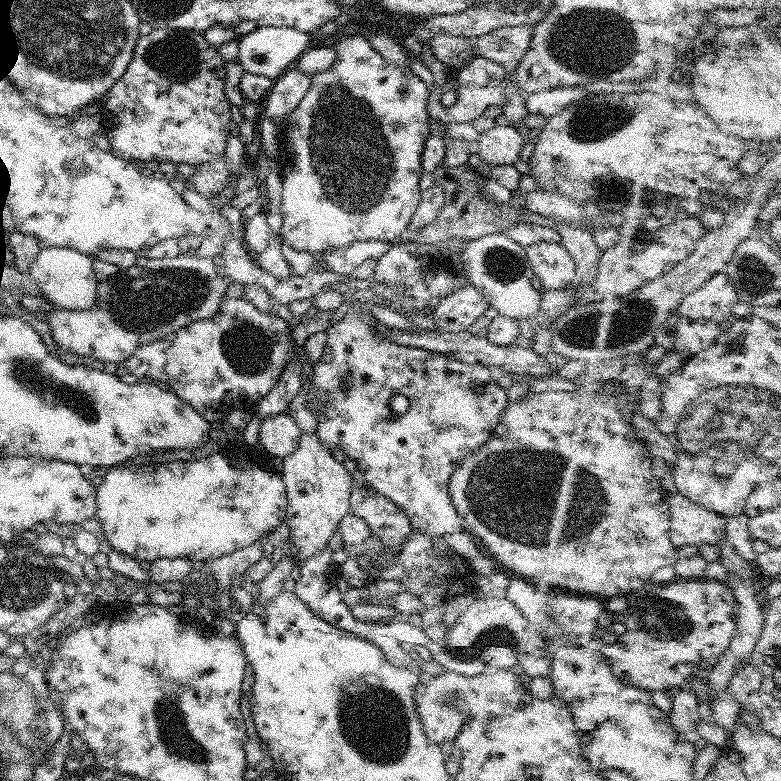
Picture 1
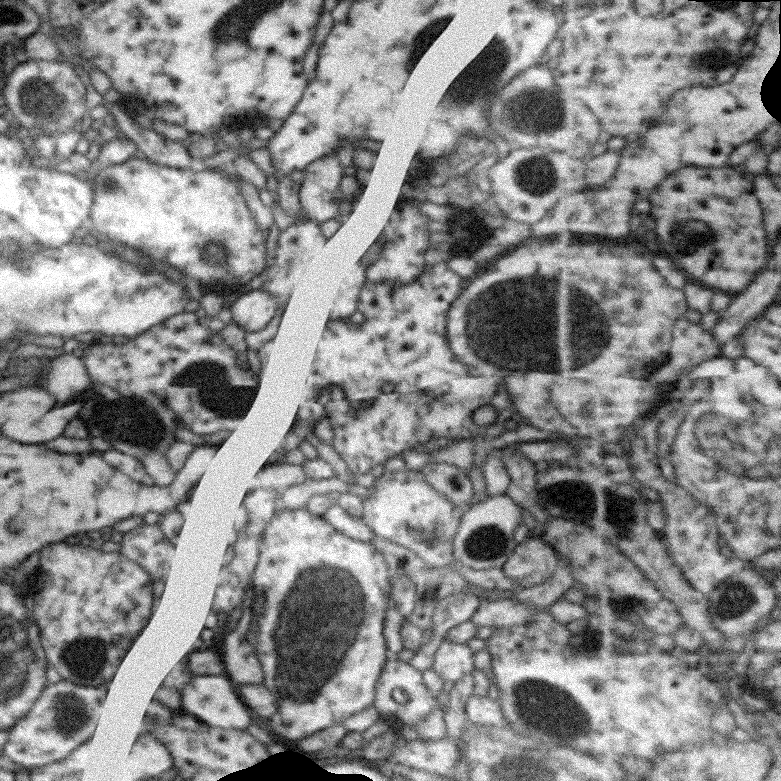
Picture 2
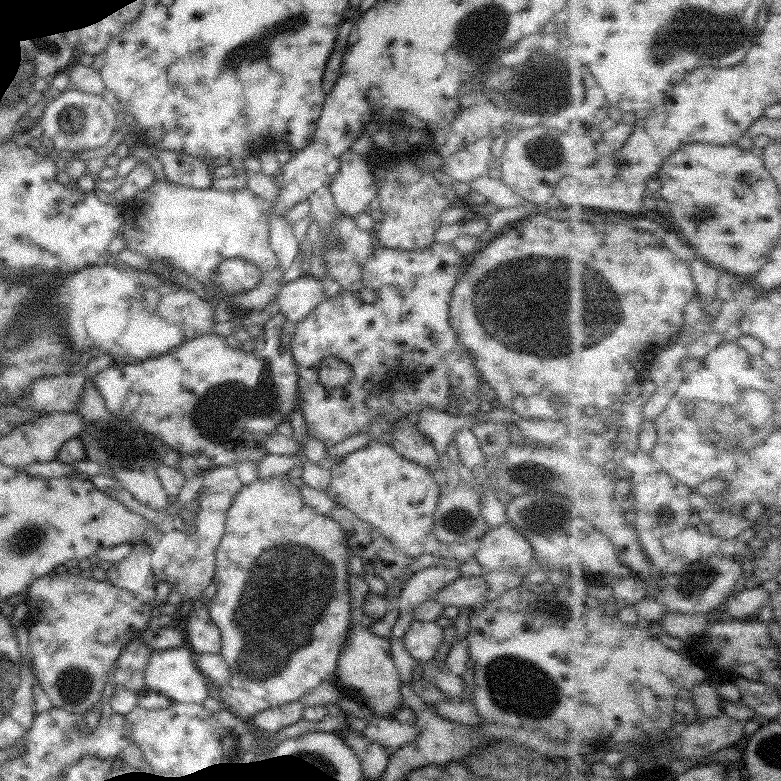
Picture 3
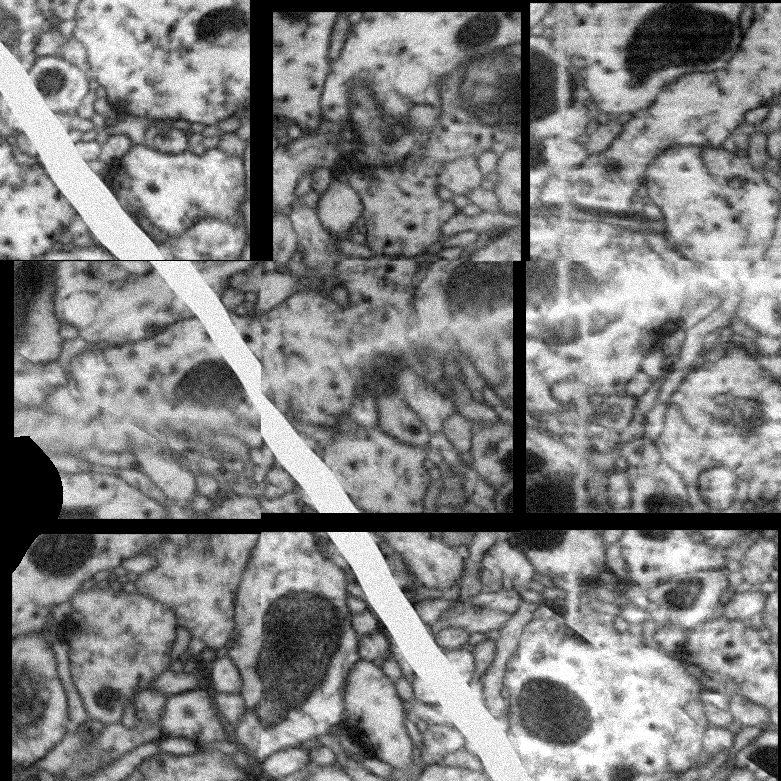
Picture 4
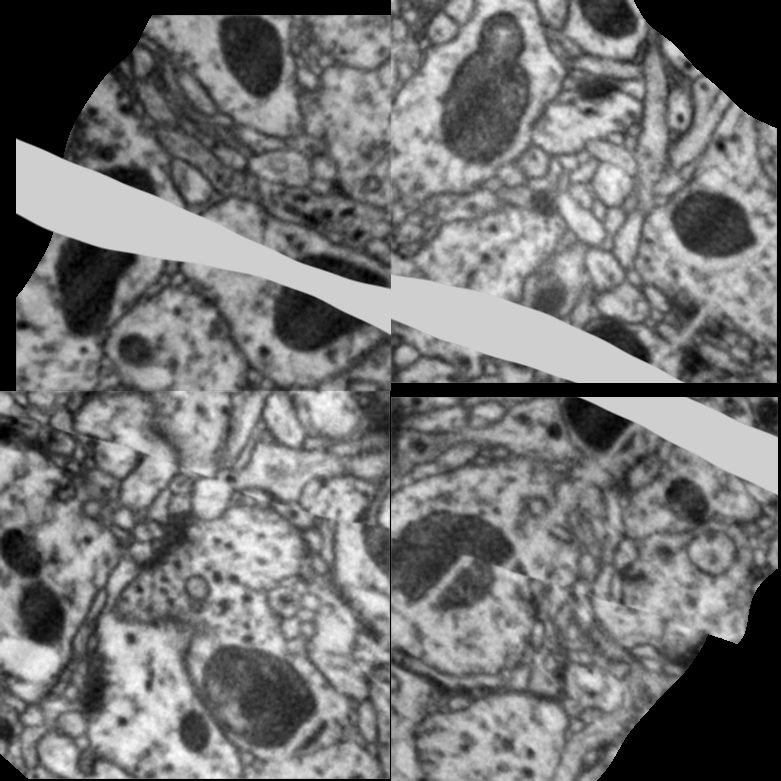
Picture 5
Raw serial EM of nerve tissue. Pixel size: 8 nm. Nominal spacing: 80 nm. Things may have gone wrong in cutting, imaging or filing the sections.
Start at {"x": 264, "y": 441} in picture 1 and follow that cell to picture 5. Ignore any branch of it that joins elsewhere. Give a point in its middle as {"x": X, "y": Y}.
{"x": 279, "y": 412}

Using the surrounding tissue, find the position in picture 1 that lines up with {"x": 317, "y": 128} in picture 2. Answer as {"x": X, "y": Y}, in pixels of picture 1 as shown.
{"x": 268, "y": 630}

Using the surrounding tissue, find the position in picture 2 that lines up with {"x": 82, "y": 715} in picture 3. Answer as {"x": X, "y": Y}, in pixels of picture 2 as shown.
{"x": 89, "y": 689}

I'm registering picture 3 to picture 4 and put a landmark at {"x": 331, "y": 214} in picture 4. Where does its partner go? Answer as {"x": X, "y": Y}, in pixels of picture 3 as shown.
{"x": 342, "y": 201}

